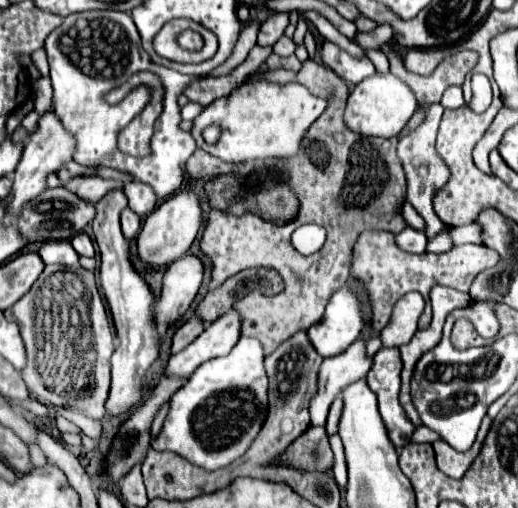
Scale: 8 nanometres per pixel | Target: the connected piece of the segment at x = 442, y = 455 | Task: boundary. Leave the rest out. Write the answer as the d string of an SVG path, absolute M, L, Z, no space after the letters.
M484 416L482 426L480 426L480 430L478 430L478 436L476 436L472 448L466 450L466 452L454 450L454 448L452 448L448 442L444 442L444 440L435 441L432 446L438 468L444 470L444 472L448 472L448 476L452 476L452 478L462 478L464 472L466 472L466 470L470 468L470 464L474 462L474 458L478 456L480 446L482 446L482 442L484 442L484 438L486 438L486 434L488 434L490 430L490 422L492 422L490 416Z

